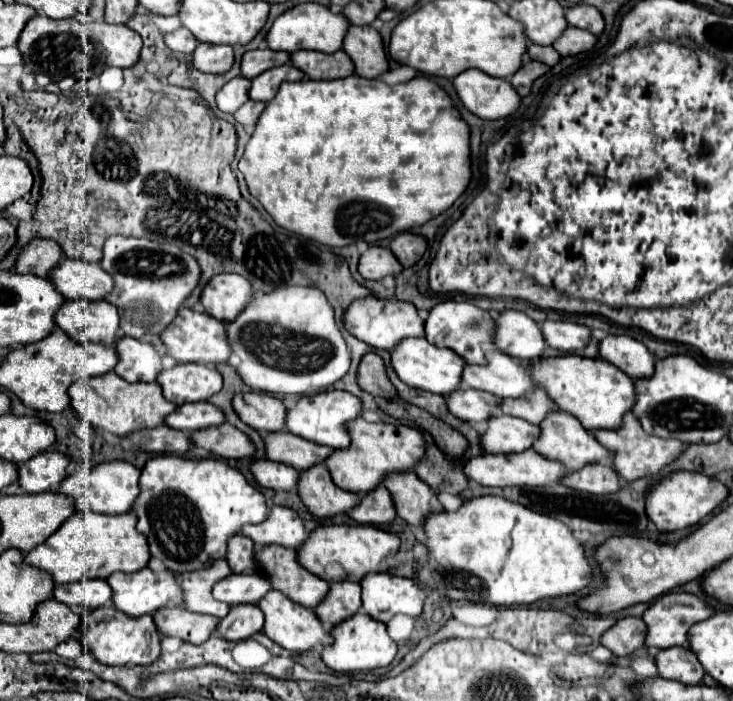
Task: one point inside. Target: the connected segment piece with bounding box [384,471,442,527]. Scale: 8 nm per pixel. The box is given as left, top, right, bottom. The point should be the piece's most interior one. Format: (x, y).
(414, 500)

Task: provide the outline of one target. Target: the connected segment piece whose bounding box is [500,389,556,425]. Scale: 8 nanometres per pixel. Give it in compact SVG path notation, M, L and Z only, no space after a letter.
M536 389L536 393L528 393L528 397L520 397L520 401L512 401L510 397L500 399L500 413L520 417L534 425L538 425L554 407L556 405L548 399L544 389Z

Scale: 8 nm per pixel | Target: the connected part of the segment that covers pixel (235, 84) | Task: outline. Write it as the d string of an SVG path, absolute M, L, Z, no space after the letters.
M234 77L218 91L216 95L218 109L224 113L234 113L240 105L244 105L244 101L250 99L248 89L250 89L250 81L246 77Z

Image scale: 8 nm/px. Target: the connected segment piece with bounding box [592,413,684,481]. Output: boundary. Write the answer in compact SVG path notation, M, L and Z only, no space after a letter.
M632 413L624 415L624 425L620 425L620 429L614 429L614 431L598 429L598 431L592 431L592 435L600 441L600 445L604 445L606 449L612 449L614 469L616 469L618 477L622 477L626 481L636 481L644 475L656 475L664 465L672 463L674 457L678 457L684 449L684 445L676 439L662 439L656 435L648 435Z

